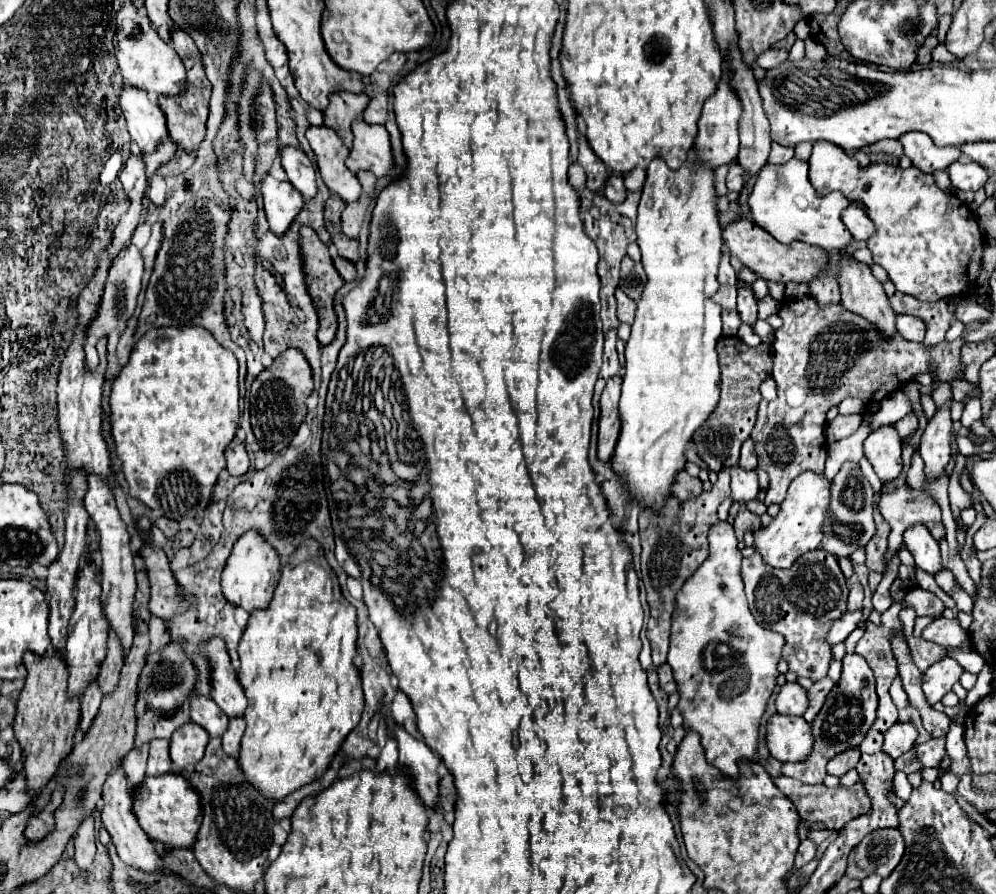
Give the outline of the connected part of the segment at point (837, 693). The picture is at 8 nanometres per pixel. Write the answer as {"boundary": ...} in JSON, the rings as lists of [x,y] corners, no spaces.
{"boundary":[[[848,653],[842,659],[842,665],[844,667],[842,667],[840,681],[834,685],[834,689],[826,697],[824,707],[820,709],[820,713],[812,721],[814,747],[812,747],[810,757],[806,757],[802,763],[784,763],[782,775],[798,779],[798,781],[808,783],[808,785],[822,783],[826,763],[832,757],[836,757],[838,753],[844,753],[848,749],[858,747],[862,743],[862,739],[866,737],[868,729],[872,727],[872,723],[876,721],[876,709],[878,709],[876,685],[874,685],[876,681],[874,681],[874,675],[872,675],[868,663],[860,655]]]}

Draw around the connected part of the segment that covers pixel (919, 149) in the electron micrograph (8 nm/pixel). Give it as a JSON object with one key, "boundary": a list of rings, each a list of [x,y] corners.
{"boundary":[[[910,131],[900,139],[904,147],[904,155],[924,173],[934,173],[938,169],[946,169],[960,157],[958,147],[936,147],[930,143],[930,137],[920,131]]]}

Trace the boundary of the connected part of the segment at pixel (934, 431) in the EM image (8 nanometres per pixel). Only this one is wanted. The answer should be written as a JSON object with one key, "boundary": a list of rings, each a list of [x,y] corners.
{"boundary":[[[938,409],[936,415],[932,417],[932,421],[928,423],[926,433],[922,435],[922,441],[920,441],[920,447],[918,447],[918,451],[924,459],[926,483],[932,483],[938,477],[942,477],[944,467],[950,461],[950,441],[952,439],[958,441],[958,447],[960,447],[960,451],[964,451],[964,455],[972,455],[972,453],[980,451],[968,439],[962,439],[962,437],[952,433],[950,411]]]}

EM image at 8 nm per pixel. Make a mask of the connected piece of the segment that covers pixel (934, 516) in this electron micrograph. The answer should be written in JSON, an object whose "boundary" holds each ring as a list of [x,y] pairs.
{"boundary":[[[900,485],[892,493],[882,495],[880,499],[880,513],[892,527],[892,533],[888,537],[888,553],[886,559],[890,559],[892,551],[902,545],[902,533],[916,525],[916,523],[928,523],[928,521],[940,521],[942,511],[938,501],[918,489],[908,489],[906,485]]]}

